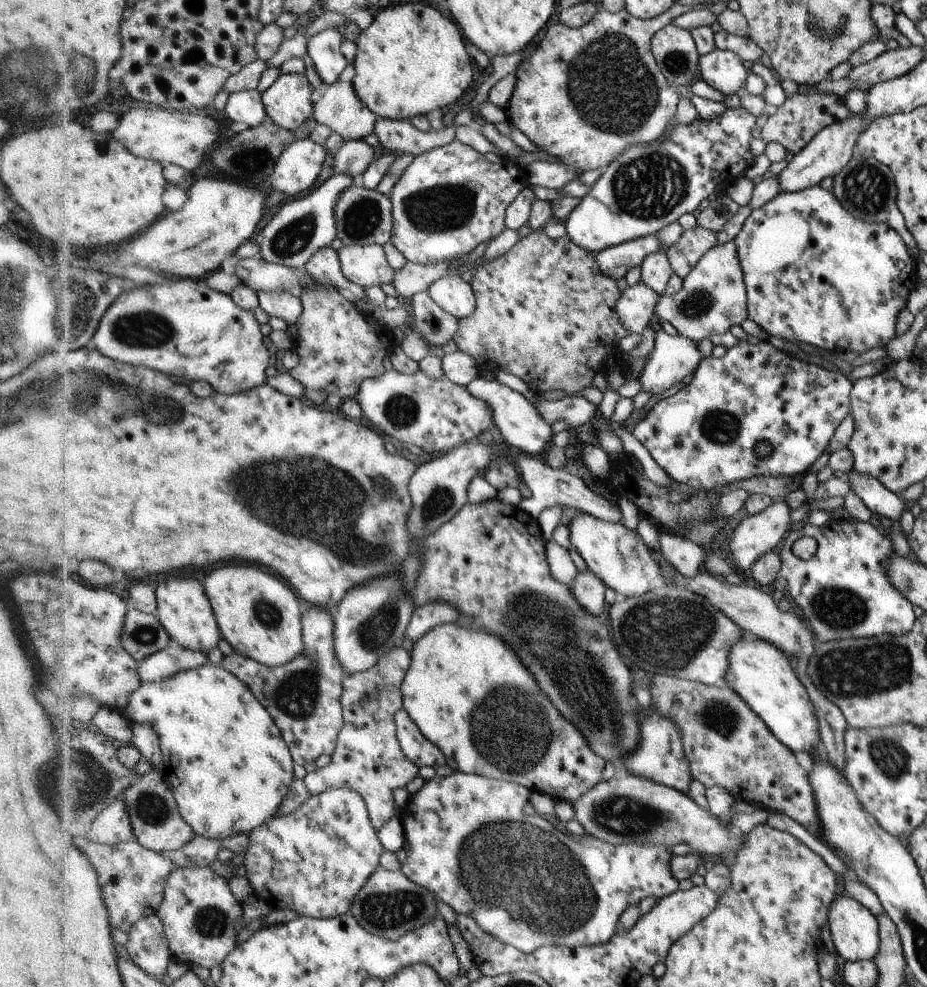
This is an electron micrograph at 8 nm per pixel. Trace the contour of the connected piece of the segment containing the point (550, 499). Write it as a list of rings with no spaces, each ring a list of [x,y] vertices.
[[[518,454],[513,464],[518,468],[520,477],[532,493],[530,498],[523,499],[519,507],[533,518],[538,519],[540,512],[550,506],[568,506],[580,510],[581,513],[594,515],[595,518],[608,522],[620,522],[622,512],[618,504],[612,504],[608,498],[594,494],[588,486],[575,474],[573,469],[558,469],[547,466],[543,459],[530,454]]]

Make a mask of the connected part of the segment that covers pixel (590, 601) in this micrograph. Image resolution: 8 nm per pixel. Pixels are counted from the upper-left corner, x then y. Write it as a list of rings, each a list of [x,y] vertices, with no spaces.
[[[578,570],[571,591],[574,592],[576,599],[583,604],[584,610],[596,614],[598,618],[605,614],[607,587],[594,572]]]

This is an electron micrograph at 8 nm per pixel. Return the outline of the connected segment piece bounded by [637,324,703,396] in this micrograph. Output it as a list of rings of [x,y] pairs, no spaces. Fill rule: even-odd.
[[[654,324],[656,340],[654,340],[654,350],[649,355],[649,359],[643,368],[642,376],[637,380],[640,382],[640,392],[662,394],[670,390],[672,386],[687,381],[698,369],[703,361],[702,354],[698,350],[696,341],[680,336],[668,327]]]

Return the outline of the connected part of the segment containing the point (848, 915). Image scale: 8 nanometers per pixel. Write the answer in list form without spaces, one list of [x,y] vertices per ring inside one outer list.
[[[836,897],[828,909],[828,922],[837,954],[846,962],[874,960],[878,954],[878,923],[855,898]]]

